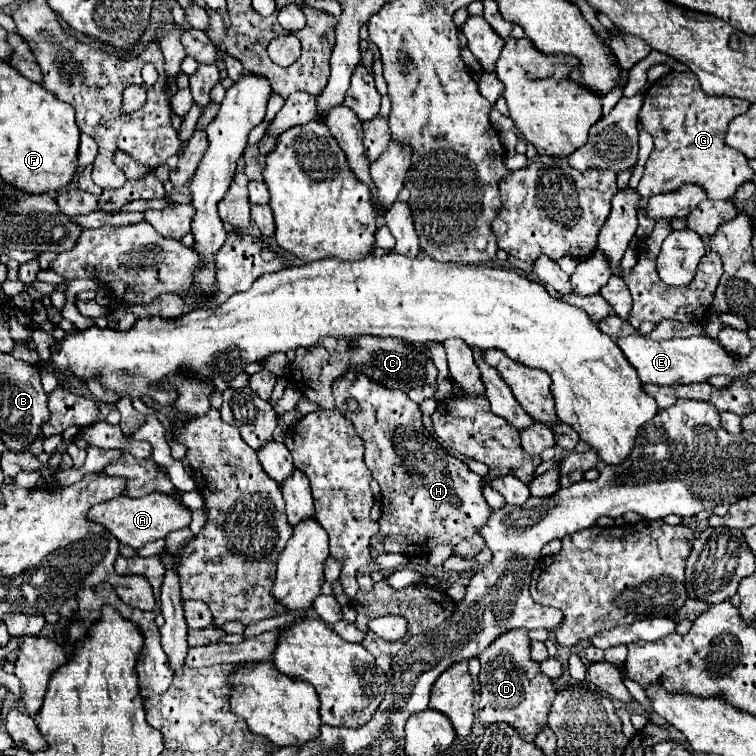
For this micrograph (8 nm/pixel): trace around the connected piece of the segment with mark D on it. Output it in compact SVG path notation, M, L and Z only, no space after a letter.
M511 630L501 634L485 652L481 652L481 700L477 710L483 726L493 722L507 722L513 724L521 736L525 736L525 740L533 742L541 726L547 724L547 714L557 690L553 688L553 682L539 670L539 664L531 660L529 648L531 640L527 630Z

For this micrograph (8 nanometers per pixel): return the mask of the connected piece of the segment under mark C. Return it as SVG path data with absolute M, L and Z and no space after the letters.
M363 334L355 340L321 340L317 348L301 348L297 350L297 358L291 364L291 376L295 386L299 386L301 394L315 404L319 404L321 410L333 410L333 394L331 384L333 380L341 378L349 370L357 368L359 372L365 372L365 376L377 380L379 384L387 388L403 390L413 402L421 404L423 400L435 396L437 392L437 368L433 360L423 356L419 350L415 350L407 340L401 338L377 338Z

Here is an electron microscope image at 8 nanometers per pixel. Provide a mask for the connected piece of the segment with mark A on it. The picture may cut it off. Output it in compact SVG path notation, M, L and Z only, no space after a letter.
M151 492L143 498L119 496L119 498L95 504L89 510L89 518L105 524L121 544L127 544L127 546L133 546L133 548L139 550L149 542L165 538L173 530L187 528L191 524L191 510L187 506L183 506L179 500L175 500L173 496L169 496L169 494Z

